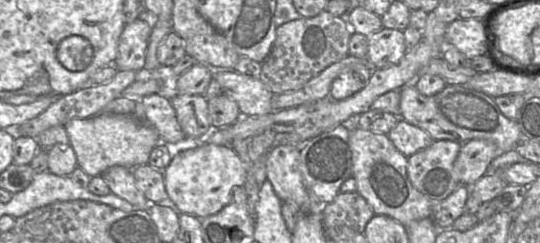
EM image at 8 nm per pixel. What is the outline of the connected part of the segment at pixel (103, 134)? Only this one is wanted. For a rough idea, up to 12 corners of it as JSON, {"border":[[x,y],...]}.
{"border":[[131,115],[65,125],[89,176],[147,164],[158,131]]}

